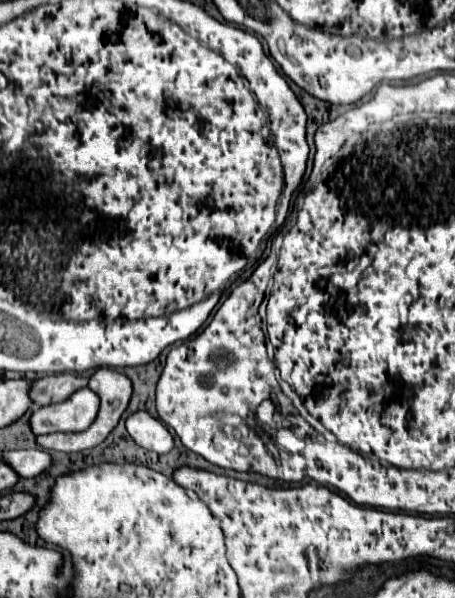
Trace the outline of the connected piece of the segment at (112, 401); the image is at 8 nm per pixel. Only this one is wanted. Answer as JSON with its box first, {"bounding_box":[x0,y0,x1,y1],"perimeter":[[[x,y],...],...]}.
{"bounding_box":[36,370,132,452],"perimeter":[[[96,370],[90,380],[88,380],[88,388],[94,390],[100,398],[100,410],[98,410],[98,416],[96,420],[92,422],[92,426],[84,432],[66,432],[66,434],[46,434],[46,436],[38,436],[36,438],[36,444],[42,448],[42,450],[58,450],[58,452],[82,452],[82,450],[88,450],[88,448],[94,448],[98,446],[112,430],[114,426],[118,424],[122,412],[126,410],[128,402],[130,402],[130,396],[132,396],[132,382],[120,374],[120,372],[114,372],[114,370]]]}

